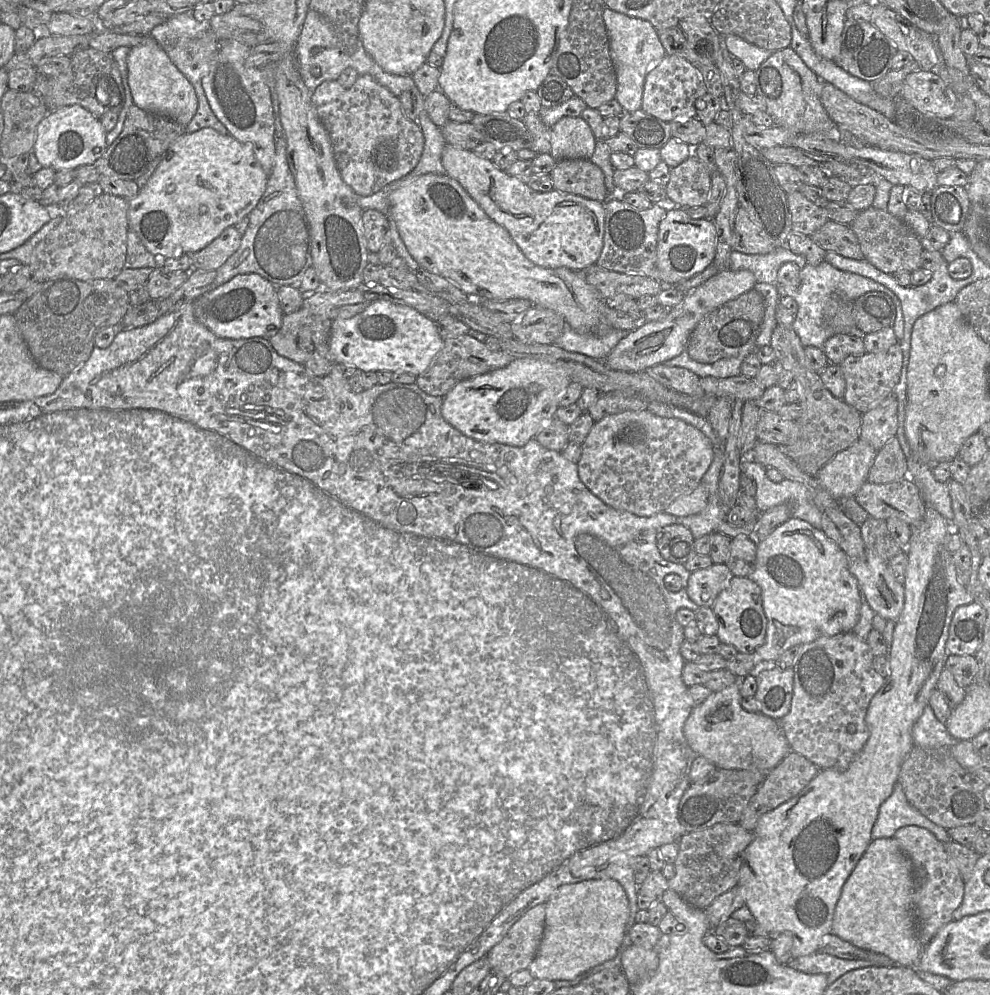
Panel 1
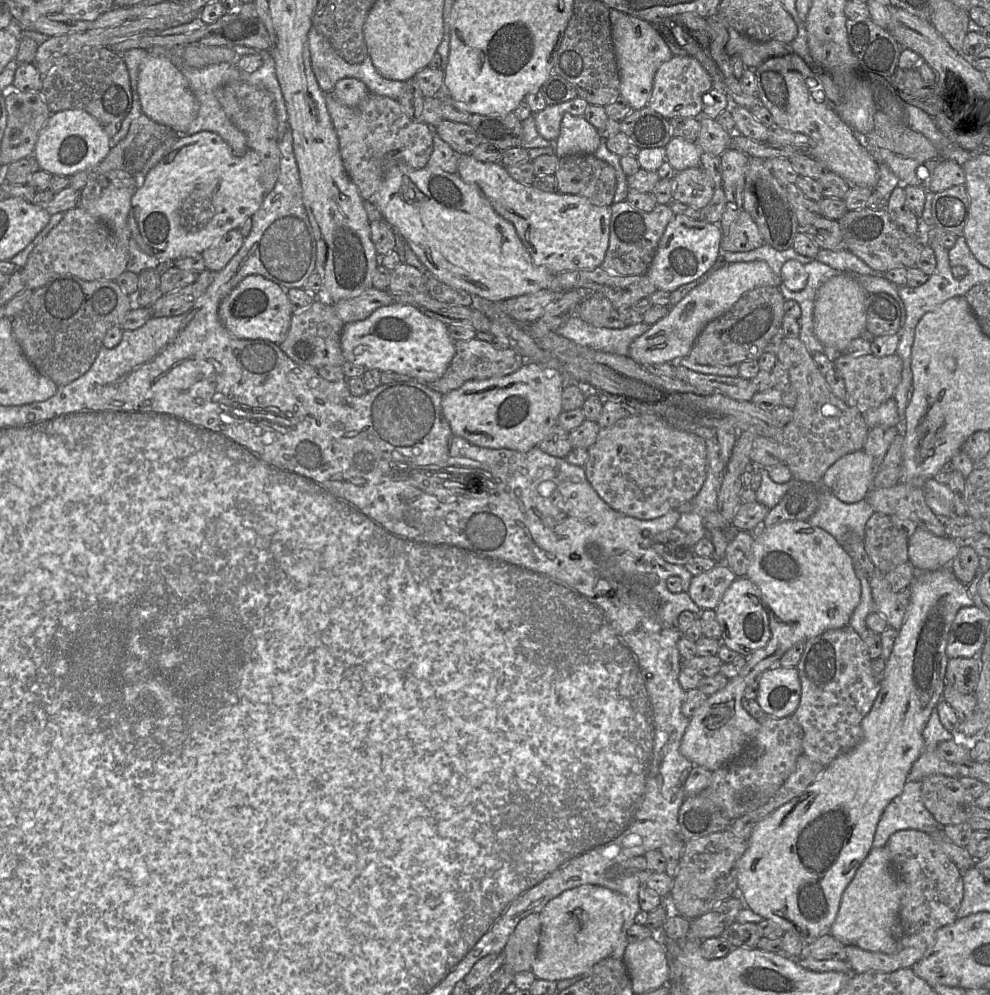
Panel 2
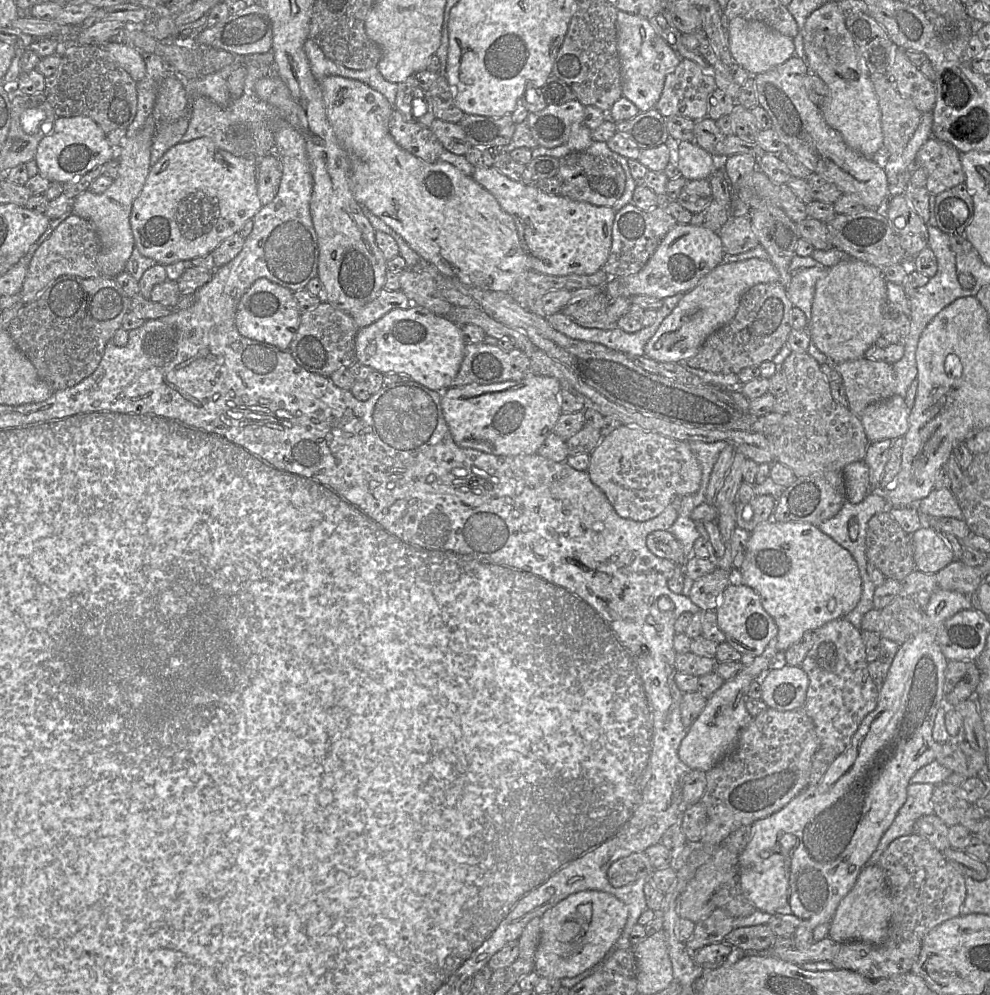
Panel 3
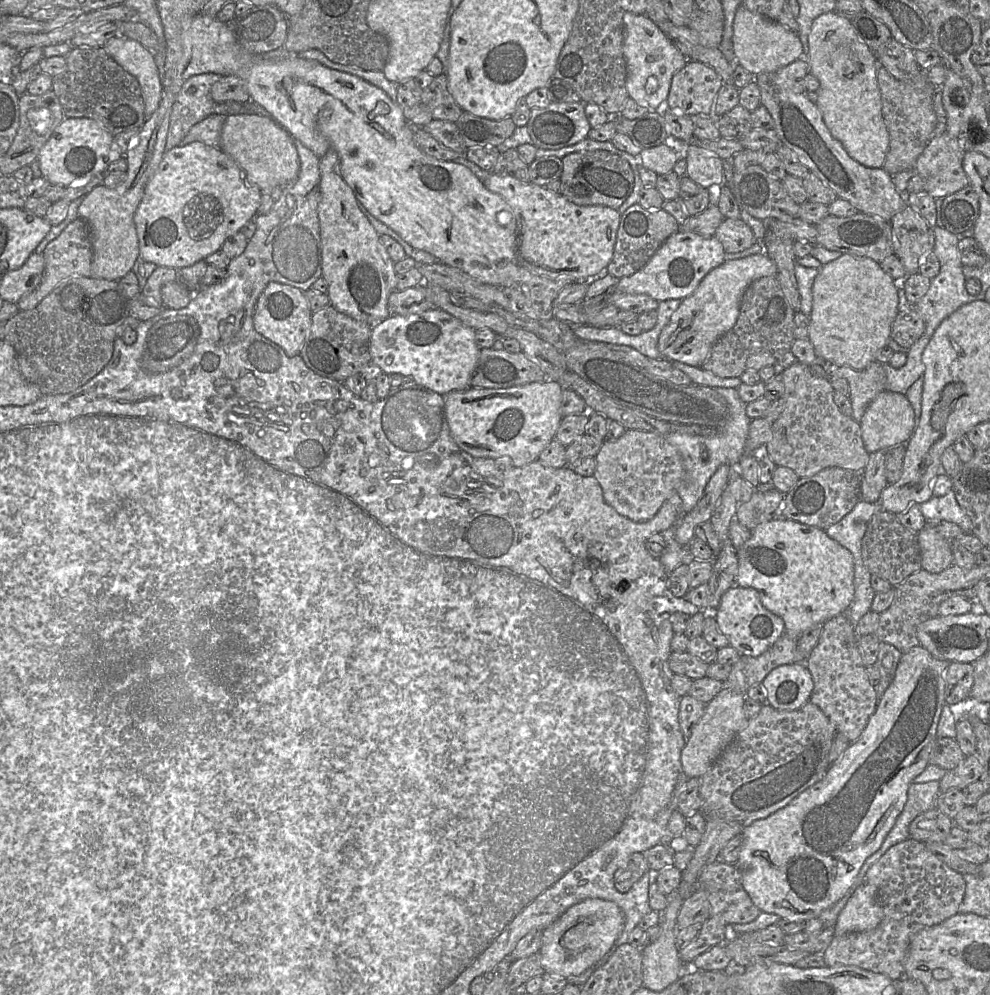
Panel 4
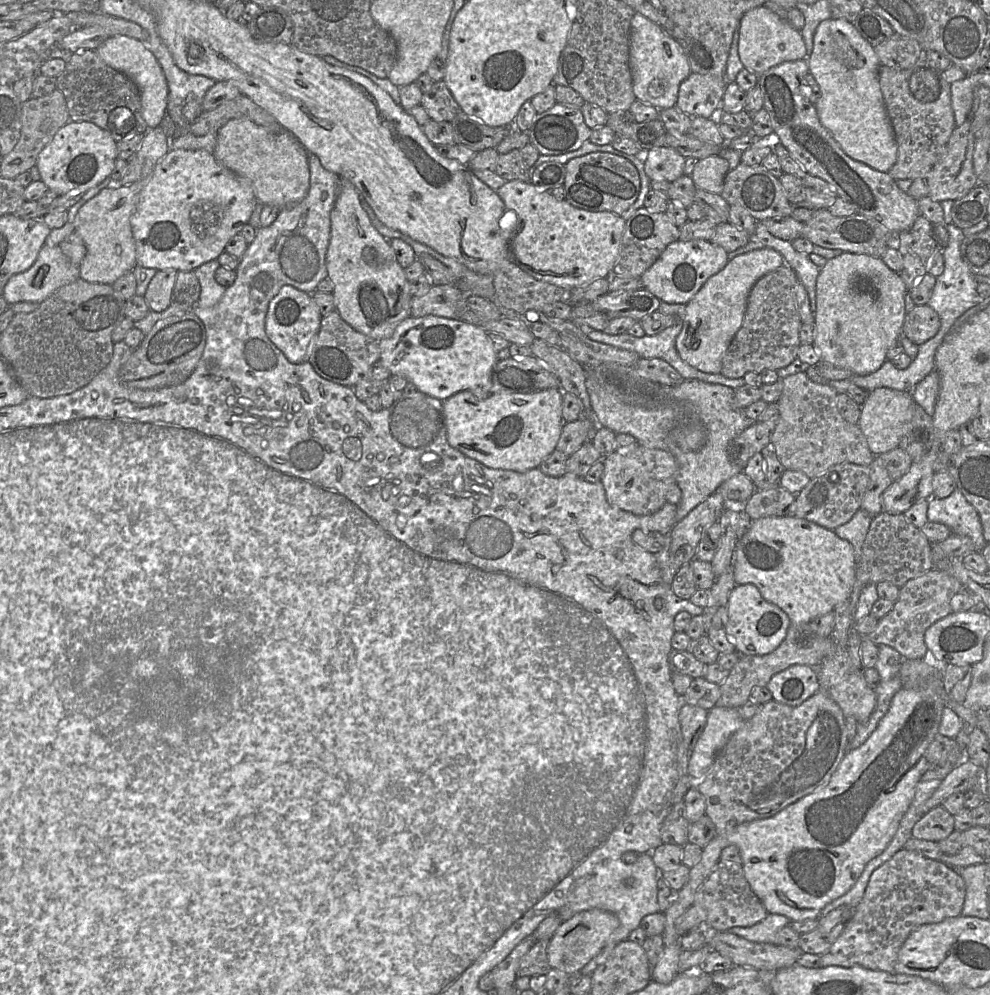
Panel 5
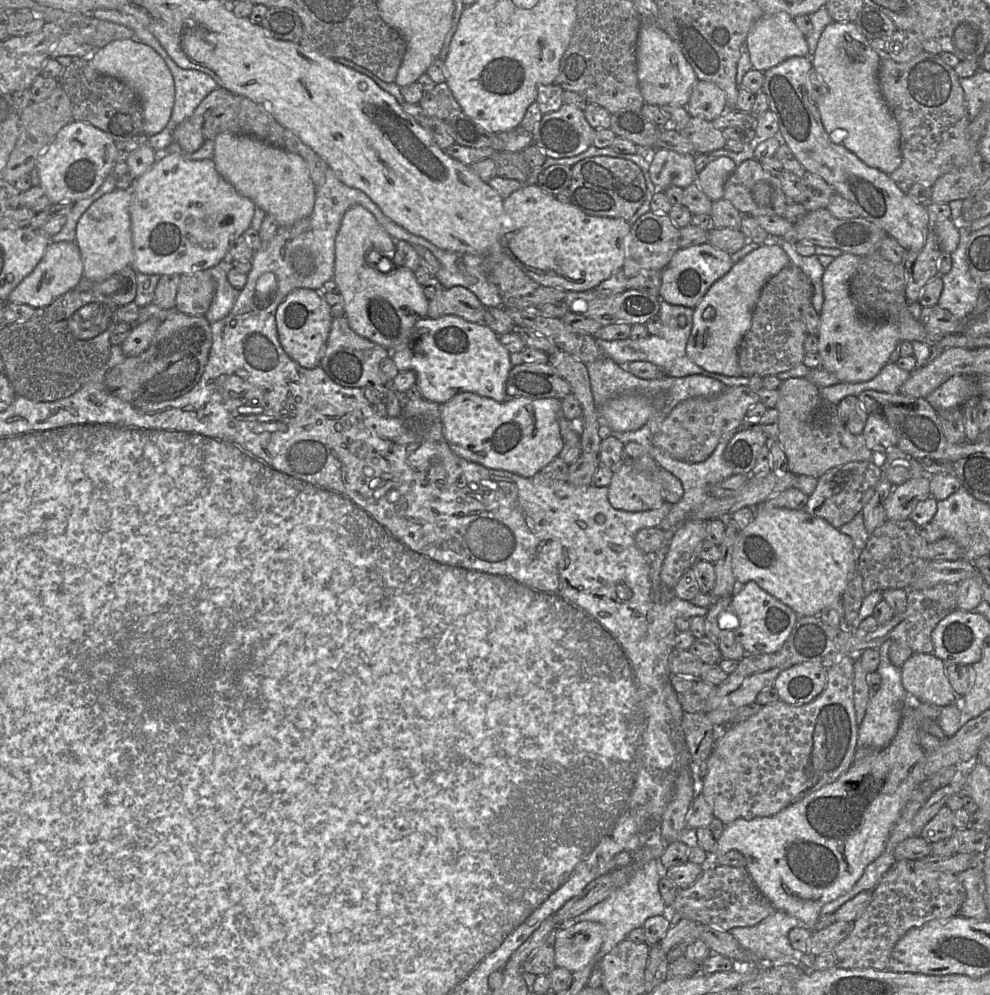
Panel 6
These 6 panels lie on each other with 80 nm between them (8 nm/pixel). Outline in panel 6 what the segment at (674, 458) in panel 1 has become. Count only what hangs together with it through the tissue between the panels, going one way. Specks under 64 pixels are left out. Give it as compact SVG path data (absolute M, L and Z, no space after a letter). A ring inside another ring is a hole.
M624 463L613 472L607 488L608 500L618 510L648 511L659 508L665 501L657 481Z

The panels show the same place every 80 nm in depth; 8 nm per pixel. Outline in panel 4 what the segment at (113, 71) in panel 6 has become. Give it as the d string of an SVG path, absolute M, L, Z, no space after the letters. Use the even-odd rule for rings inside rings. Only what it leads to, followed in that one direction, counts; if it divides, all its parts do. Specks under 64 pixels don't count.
M127 37L110 38L102 47L105 53L139 83L144 101L145 118L158 108L162 82L152 53L139 42Z

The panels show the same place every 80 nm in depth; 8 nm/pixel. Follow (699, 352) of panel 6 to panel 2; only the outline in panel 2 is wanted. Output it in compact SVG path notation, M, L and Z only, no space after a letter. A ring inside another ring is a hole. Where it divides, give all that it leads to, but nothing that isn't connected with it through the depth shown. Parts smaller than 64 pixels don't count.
M763 260L725 264L691 290L664 318L636 338L630 345L628 356L641 366L670 363L677 358L689 356L703 328L727 312L744 293L761 286L779 287L781 284L781 277L777 276Z

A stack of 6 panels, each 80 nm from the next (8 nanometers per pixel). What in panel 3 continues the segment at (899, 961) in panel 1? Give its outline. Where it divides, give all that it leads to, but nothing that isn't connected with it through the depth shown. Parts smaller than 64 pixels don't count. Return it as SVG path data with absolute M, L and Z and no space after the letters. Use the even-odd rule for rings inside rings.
M879 865L863 867L853 888L841 900L830 921L829 937L842 944L862 941L879 945L885 941L893 914L893 900L885 872Z

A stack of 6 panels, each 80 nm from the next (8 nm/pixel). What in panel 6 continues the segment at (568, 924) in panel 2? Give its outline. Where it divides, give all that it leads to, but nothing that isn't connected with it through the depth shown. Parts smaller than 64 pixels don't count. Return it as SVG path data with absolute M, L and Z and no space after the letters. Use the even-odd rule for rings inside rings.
M580 921L555 929L555 965L570 972L585 968L599 954L605 929L598 922Z

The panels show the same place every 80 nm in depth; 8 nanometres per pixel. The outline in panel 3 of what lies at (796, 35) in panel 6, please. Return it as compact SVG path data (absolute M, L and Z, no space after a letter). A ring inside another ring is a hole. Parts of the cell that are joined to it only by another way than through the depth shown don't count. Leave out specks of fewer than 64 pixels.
M736 17L728 22L727 29L731 55L735 62L745 69L750 76L768 71L786 62L795 54L793 39L763 22Z

